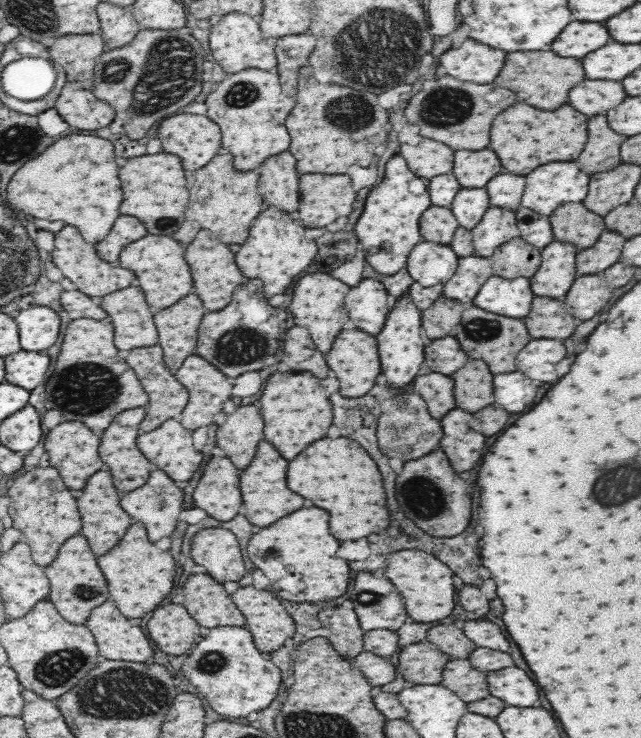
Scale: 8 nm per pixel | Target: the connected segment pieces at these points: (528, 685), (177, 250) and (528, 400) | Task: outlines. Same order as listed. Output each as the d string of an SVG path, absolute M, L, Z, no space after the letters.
M502 668L488 672L486 682L490 695L504 700L510 706L532 706L538 700L538 688L528 672L520 668Z
M144 236L138 242L128 244L120 254L122 268L128 268L136 272L142 290L146 292L146 300L152 308L168 308L170 304L176 304L182 300L182 296L188 296L192 292L192 276L190 268L184 260L184 248L172 240L170 236Z
M522 372L493 375L494 396L496 404L500 404L508 412L522 412L534 404L538 394L538 386Z

